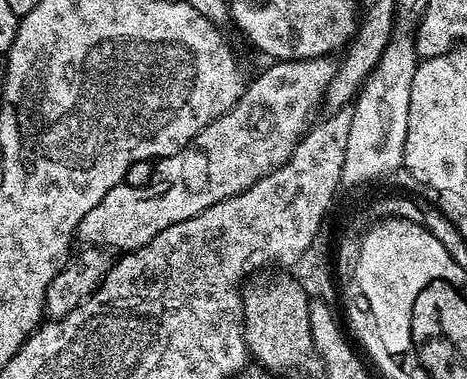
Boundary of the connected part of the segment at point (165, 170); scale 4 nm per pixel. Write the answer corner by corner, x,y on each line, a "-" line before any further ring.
329,56
309,57
303,61
275,60
273,63
270,63
270,66
268,66
255,81
251,80
249,84
247,84
246,88
242,91
241,99
239,99
227,113
222,113
215,121
208,123
208,127
201,129
201,131
199,131
180,151
176,151
176,155
161,158
161,160
153,166
151,179
146,185
138,186
135,189
125,183
112,187
112,191
108,191
108,195
104,195
104,199
100,199
100,203
96,203
96,207
92,207
92,211
88,211
88,215
84,215
84,219
80,219
76,234
77,240
79,242
82,241
81,244
83,246
99,246
107,251
115,251
114,249
118,249
117,251
139,249
148,244
156,235
160,235
160,231
164,231
184,219
192,219
196,215
200,215
208,207
212,207
216,203
220,203
236,193
243,193
248,187
261,180
262,177
267,177
272,170
280,168
290,160
292,151
296,148
298,142
301,141
303,133
306,132
308,126
311,124
310,116
312,116
317,109
320,109
320,106
323,104
323,97
326,93
329,81
334,75
335,66
335,62
331,60

